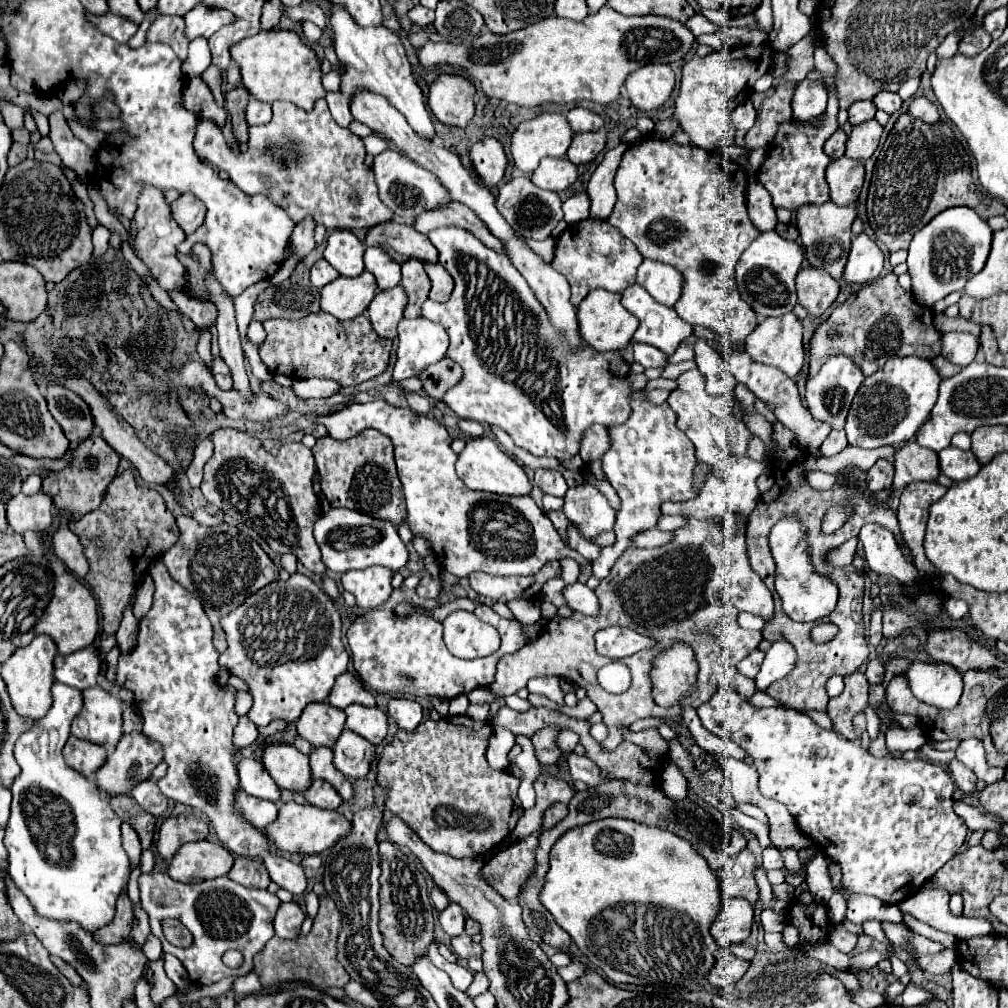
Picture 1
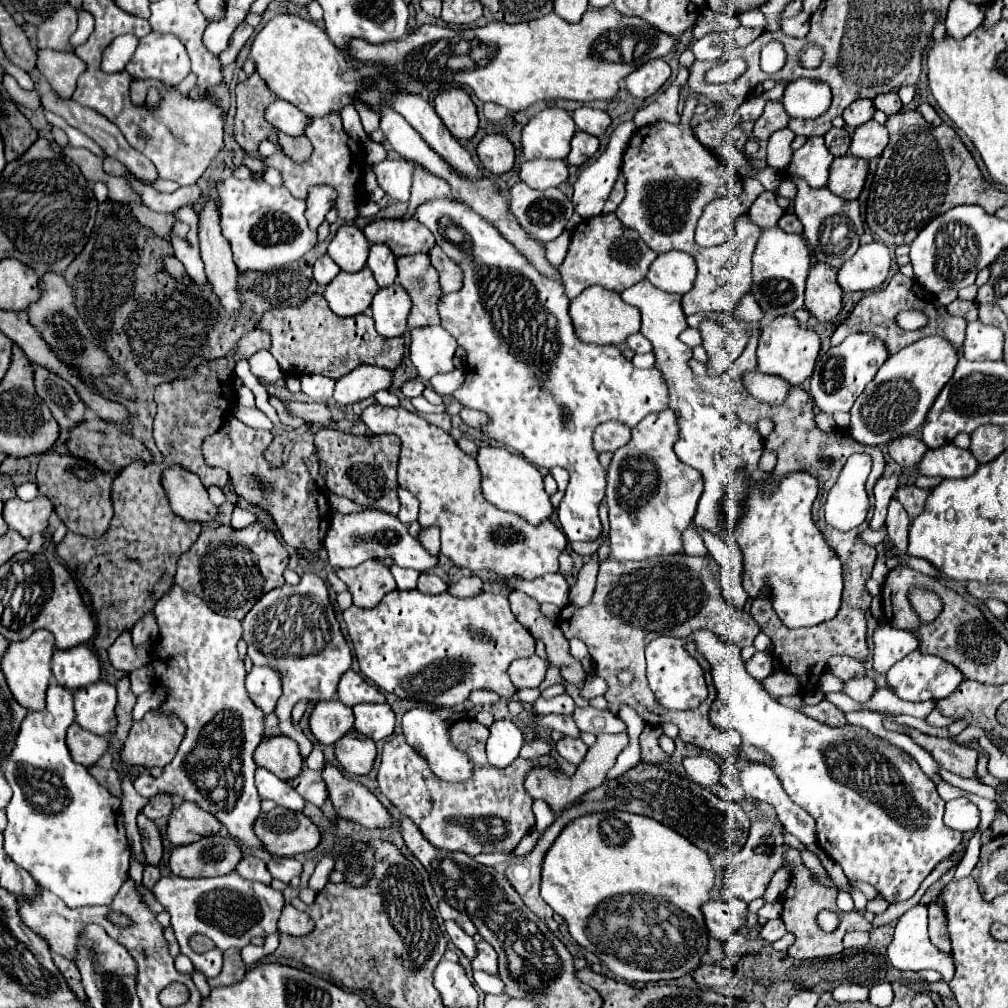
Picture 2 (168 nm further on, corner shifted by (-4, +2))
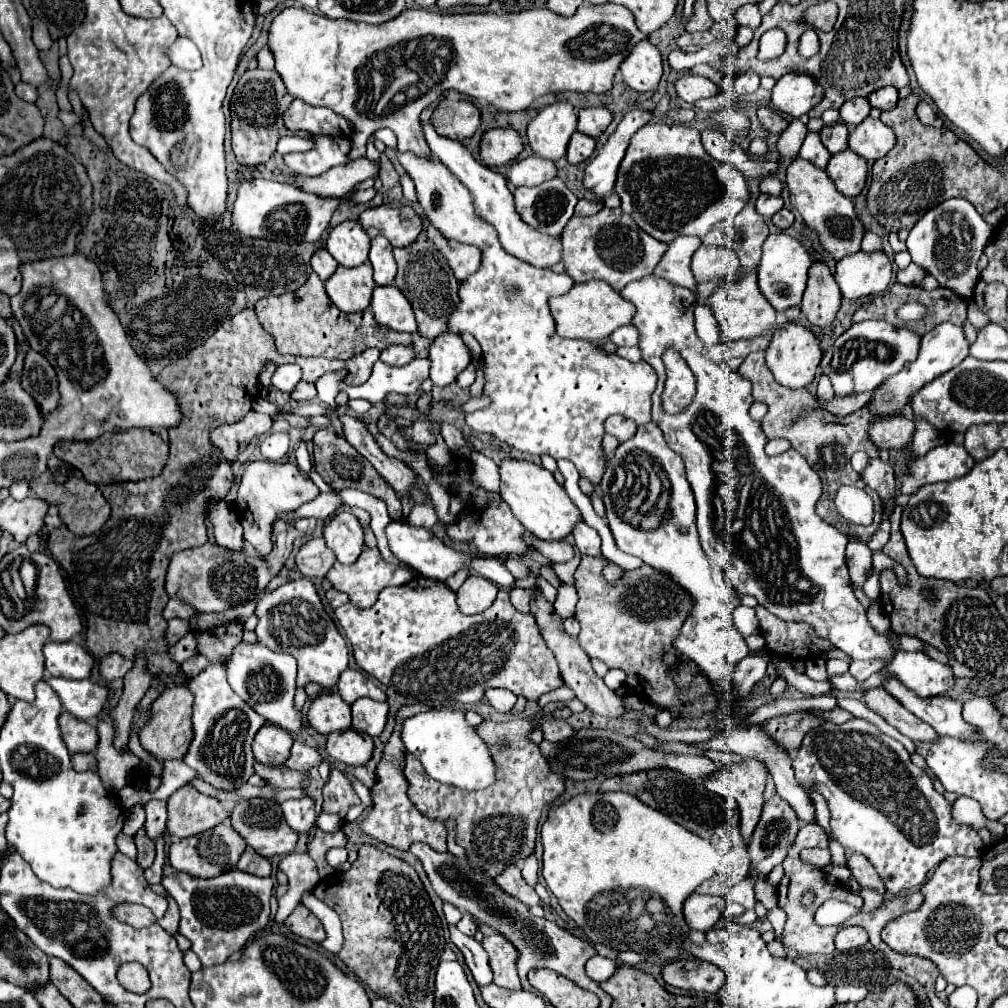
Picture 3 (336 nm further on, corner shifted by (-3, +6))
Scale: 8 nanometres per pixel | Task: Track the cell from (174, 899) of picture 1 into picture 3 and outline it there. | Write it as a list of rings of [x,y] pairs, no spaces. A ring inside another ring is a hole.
[[[238,868],[208,880],[192,878],[184,872],[174,872],[162,878],[162,886],[180,908],[178,934],[192,942],[192,952],[206,968],[224,964],[232,952],[244,948],[246,940],[256,930],[262,930],[270,916],[270,898],[274,888],[272,878],[256,878]]]

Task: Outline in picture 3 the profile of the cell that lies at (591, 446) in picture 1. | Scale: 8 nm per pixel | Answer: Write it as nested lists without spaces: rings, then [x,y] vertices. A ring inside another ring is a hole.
[[[610,416],[604,422],[604,430],[606,430],[606,434],[612,434],[620,442],[624,442],[624,440],[630,440],[634,436],[636,424],[624,416]]]

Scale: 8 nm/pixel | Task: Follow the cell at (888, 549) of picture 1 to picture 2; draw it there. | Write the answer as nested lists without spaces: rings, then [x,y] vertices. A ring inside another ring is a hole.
[[[895,470],[889,478],[883,476],[883,478],[875,484],[875,512],[873,512],[873,518],[871,518],[871,530],[877,530],[877,528],[883,526],[885,516],[887,516],[887,504],[889,504],[891,496],[893,496],[895,490],[897,490],[897,482],[899,482],[901,472],[903,472],[903,470]]]

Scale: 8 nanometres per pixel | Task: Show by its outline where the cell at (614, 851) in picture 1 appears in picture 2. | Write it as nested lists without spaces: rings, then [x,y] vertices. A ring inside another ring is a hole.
[[[593,812],[571,820],[547,850],[541,866],[541,898],[569,926],[571,936],[625,982],[659,982],[693,974],[707,952],[701,904],[711,898],[715,872],[707,852],[675,830],[631,812]]]

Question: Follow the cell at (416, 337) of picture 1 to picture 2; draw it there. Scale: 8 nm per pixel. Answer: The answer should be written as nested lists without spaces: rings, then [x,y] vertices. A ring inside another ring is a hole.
[[[441,326],[411,330],[411,362],[417,366],[421,380],[431,380],[441,372],[453,372],[455,348],[455,338]]]

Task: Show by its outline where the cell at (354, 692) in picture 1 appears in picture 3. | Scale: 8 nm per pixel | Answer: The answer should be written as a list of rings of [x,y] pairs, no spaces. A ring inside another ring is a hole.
[[[344,670],[340,674],[340,680],[336,684],[338,694],[342,696],[342,700],[346,704],[352,704],[354,700],[368,696],[372,700],[386,700],[386,694],[382,688],[378,688],[378,684],[374,684],[366,674],[362,674],[360,670]]]

